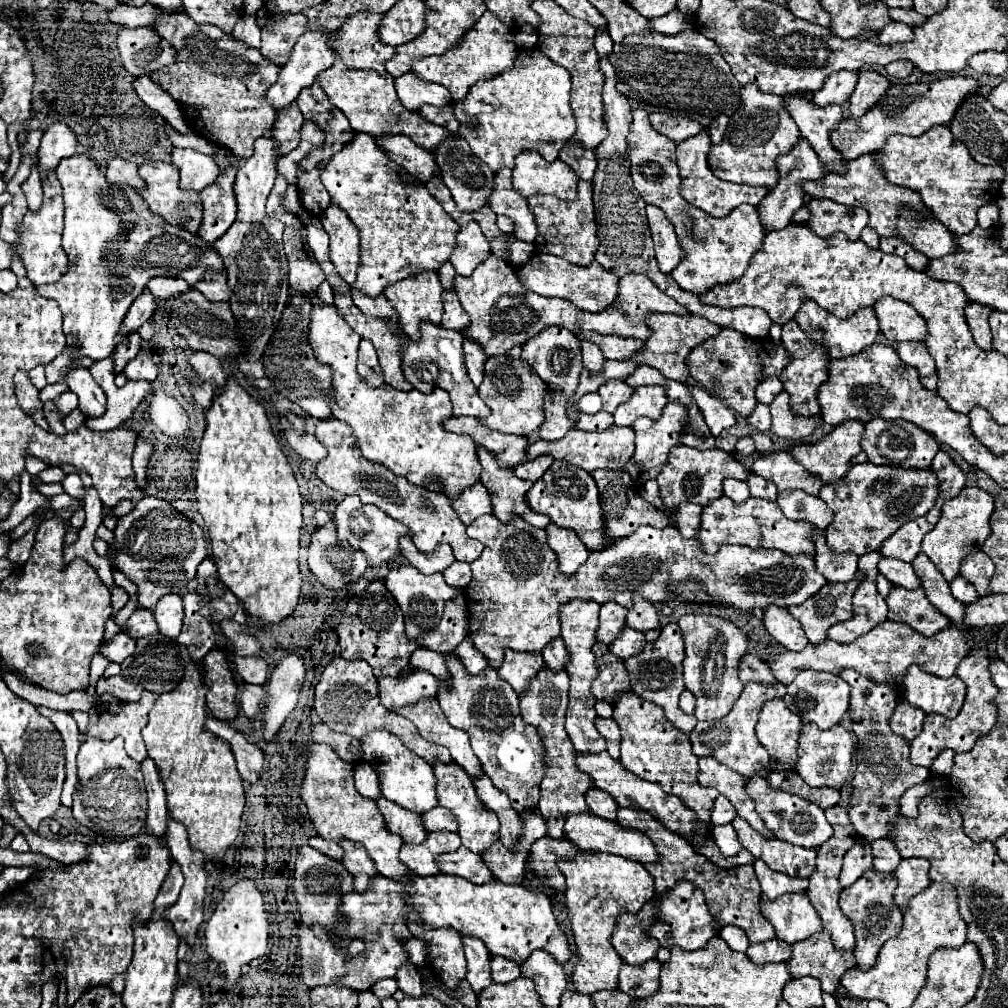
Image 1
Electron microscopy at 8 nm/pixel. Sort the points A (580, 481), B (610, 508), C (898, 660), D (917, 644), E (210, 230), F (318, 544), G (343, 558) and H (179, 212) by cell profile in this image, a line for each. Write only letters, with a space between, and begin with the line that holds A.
A
B
C D
E
F G
H

